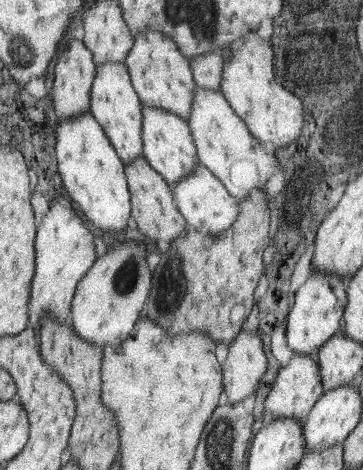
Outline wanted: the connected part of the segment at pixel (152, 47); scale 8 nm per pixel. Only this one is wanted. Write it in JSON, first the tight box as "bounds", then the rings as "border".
{"bounds":[125,29,196,122],"border":[[[146,29],[135,35],[135,38],[125,63],[142,103],[178,113],[189,122],[196,86],[190,59],[184,56],[179,44],[162,31]]]}

